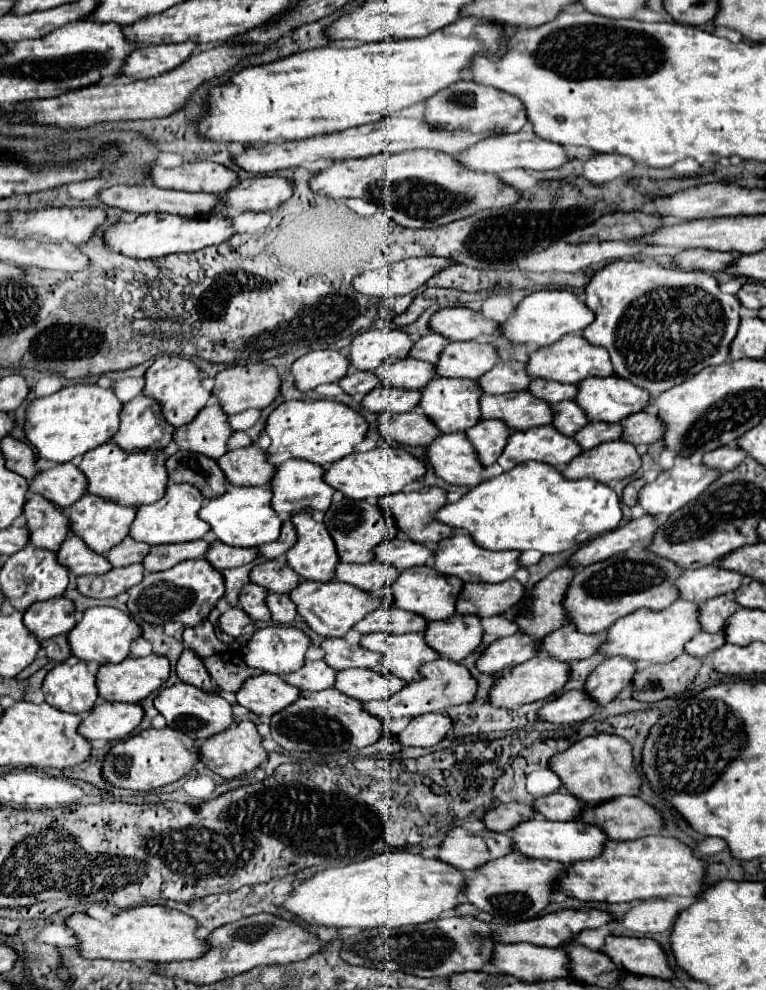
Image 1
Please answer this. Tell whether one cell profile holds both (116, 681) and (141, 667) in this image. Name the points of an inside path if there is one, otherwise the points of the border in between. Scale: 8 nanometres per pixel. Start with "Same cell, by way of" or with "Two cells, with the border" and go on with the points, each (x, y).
Same cell, by way of (128, 677)

